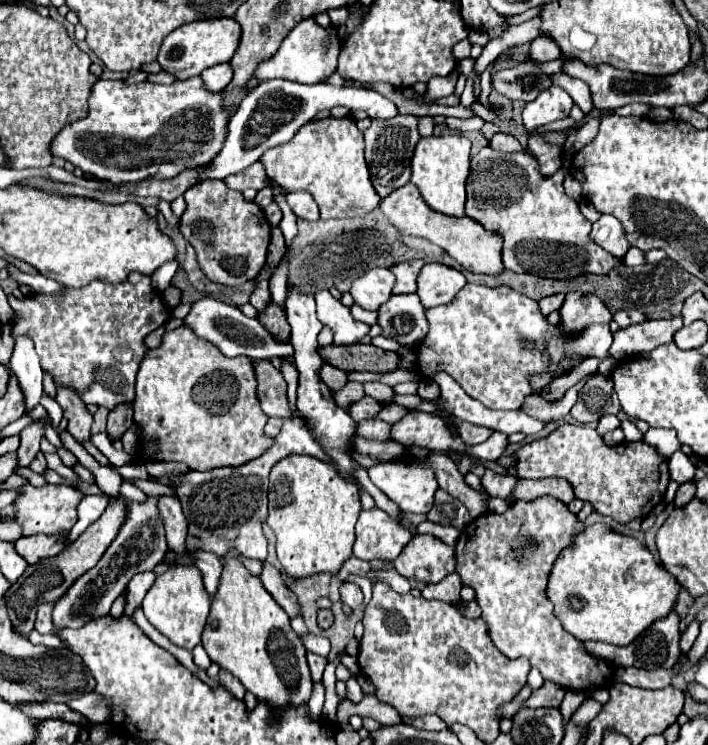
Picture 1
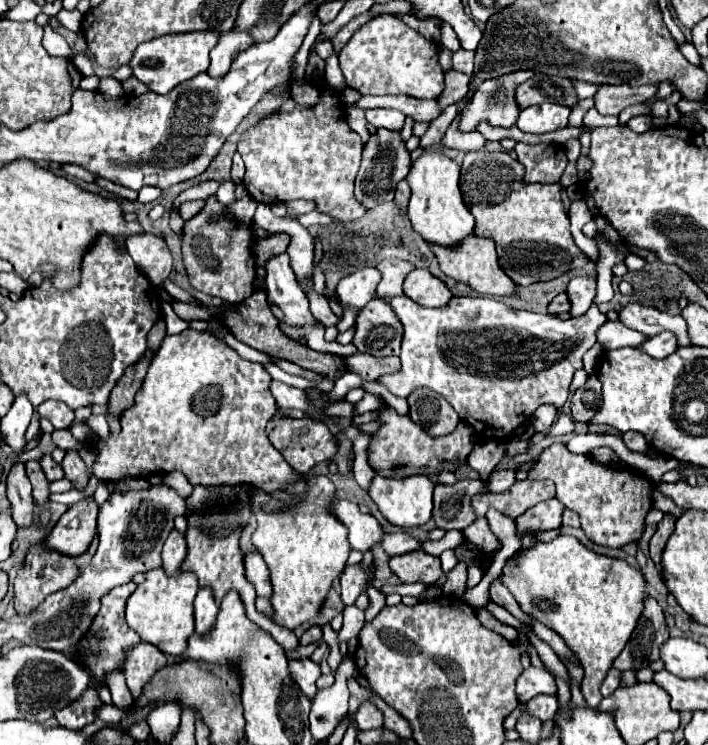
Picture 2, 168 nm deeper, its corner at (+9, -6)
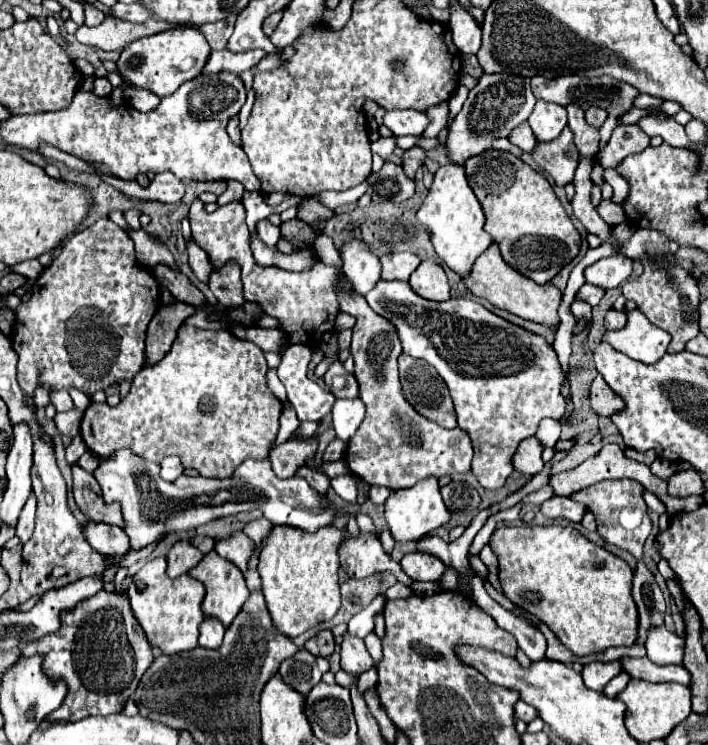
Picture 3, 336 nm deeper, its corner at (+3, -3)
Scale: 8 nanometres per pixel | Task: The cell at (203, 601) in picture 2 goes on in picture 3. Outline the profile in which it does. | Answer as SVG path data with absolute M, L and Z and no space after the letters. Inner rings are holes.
M204 617L204 621L200 623L198 645L206 649L218 649L224 633L226 633L226 627L220 623L220 619L216 621L216 617Z

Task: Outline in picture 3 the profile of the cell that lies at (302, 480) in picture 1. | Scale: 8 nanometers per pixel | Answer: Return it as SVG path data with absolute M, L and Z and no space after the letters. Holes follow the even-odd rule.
M332 525L318 529L316 533L306 533L296 527L272 527L268 537L262 543L260 549L260 561L258 561L258 573L262 579L262 593L266 597L268 611L274 619L274 625L288 637L302 635L310 627L318 625L320 621L330 621L338 609L340 609L340 585L338 585L338 549L344 541L344 529L336 529Z

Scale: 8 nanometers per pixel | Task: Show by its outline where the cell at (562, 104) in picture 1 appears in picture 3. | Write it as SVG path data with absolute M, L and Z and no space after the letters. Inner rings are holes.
M536 101L534 111L528 117L528 125L532 127L538 141L556 139L566 123L566 107L548 101Z

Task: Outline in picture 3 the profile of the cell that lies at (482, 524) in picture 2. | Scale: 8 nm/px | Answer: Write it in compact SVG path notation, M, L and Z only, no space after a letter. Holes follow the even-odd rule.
M504 525L492 533L490 547L498 557L500 583L504 595L514 605L526 609L528 613L544 621L576 657L602 653L608 647L634 645L636 631L638 631L636 603L632 601L630 595L634 571L624 559L590 543L574 527L560 527L560 525L548 525L548 527L534 527L534 525L506 527Z

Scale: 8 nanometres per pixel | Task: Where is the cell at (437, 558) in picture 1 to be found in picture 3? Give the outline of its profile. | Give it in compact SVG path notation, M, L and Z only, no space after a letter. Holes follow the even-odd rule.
M420 551L404 555L400 565L404 573L414 581L438 581L446 569L446 565L438 557L430 553L420 553Z

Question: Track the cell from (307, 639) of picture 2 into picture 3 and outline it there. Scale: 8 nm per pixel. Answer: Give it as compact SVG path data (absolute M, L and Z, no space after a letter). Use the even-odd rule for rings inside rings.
M328 629L316 633L312 639L306 641L304 645L306 651L310 651L312 655L318 655L318 657L328 657L332 651L334 651L334 637Z

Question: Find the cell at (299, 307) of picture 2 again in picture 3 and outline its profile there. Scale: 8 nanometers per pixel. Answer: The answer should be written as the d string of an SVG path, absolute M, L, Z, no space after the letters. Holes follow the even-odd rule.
M262 219L262 221L256 225L256 231L258 231L258 237L262 239L262 243L264 243L266 247L276 249L276 245L278 245L278 241L280 241L280 229L278 229L276 225L272 225L272 223L268 223L266 219Z

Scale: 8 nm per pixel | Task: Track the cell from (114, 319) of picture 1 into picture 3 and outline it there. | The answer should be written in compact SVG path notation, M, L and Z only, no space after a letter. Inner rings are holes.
M108 217L96 221L94 225L86 227L84 231L76 233L72 239L68 239L68 243L64 245L62 253L52 261L52 265L48 269L42 271L42 275L36 279L36 283L32 285L32 295L30 301L20 303L16 307L16 321L12 327L12 347L18 353L18 383L24 391L26 397L34 397L36 387L44 387L46 391L58 391L58 389L80 389L86 395L94 395L96 391L108 389L112 385L118 385L120 381L132 381L136 377L136 373L142 369L144 365L144 339L146 339L146 327L152 321L152 317L158 311L158 301L160 301L160 285L154 279L154 275L150 275L152 271L144 265L138 263L136 259L136 251L134 251L134 243L128 237L126 231L122 231L116 223L112 223Z

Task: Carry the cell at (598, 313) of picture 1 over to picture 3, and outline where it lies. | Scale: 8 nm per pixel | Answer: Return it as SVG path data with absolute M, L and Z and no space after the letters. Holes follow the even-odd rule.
M612 255L586 267L584 277L586 283L608 291L622 285L630 277L630 273L632 273L632 259L622 255Z

